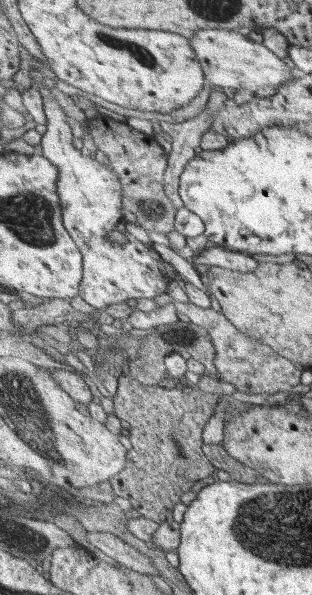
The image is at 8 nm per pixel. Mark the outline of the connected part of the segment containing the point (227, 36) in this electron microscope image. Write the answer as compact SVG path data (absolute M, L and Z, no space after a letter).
M203 28L190 40L203 66L206 80L210 81L215 89L232 91L237 88L247 88L256 92L260 88L271 86L278 93L283 84L293 80L294 70L285 60L264 46L263 42L255 42L234 30Z

